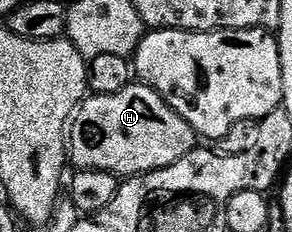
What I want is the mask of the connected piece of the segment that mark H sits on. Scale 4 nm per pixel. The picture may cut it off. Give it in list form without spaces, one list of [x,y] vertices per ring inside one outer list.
[[[144,83],[128,85],[119,95],[89,95],[81,102],[71,118],[67,129],[67,161],[74,170],[103,171],[113,173],[118,179],[137,177],[140,173],[159,171],[163,167],[171,167],[171,163],[179,163],[183,155],[198,148],[197,133],[159,94]]]

